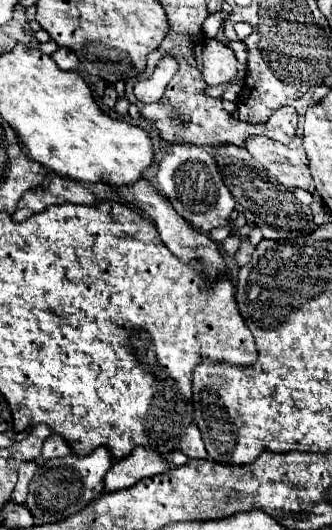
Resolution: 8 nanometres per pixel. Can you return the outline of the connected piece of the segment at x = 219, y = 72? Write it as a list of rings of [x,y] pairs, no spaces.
[[[206,39],[202,59],[204,59],[202,77],[208,85],[228,83],[234,79],[238,71],[238,61],[236,61],[234,51],[216,39]]]

